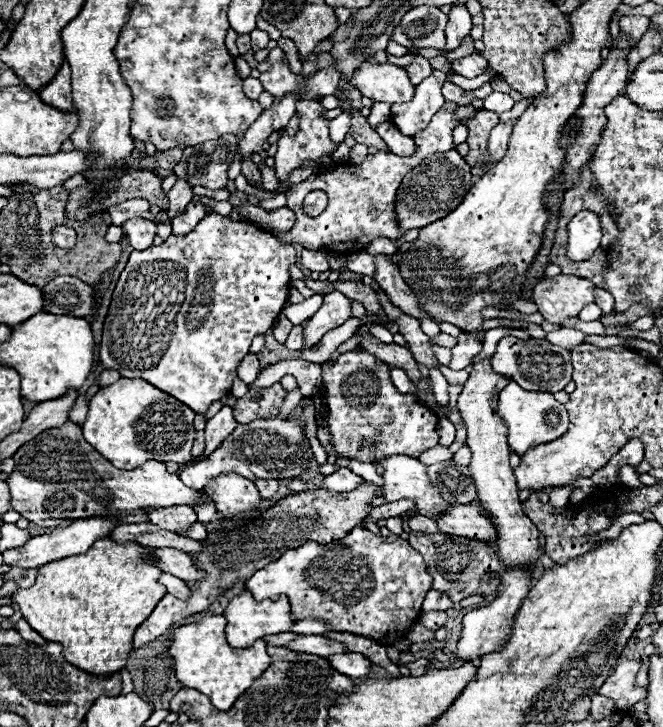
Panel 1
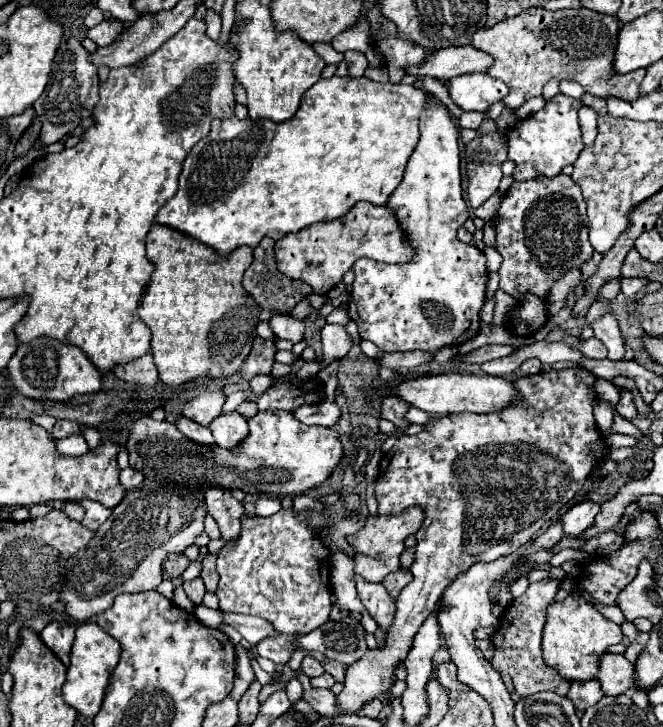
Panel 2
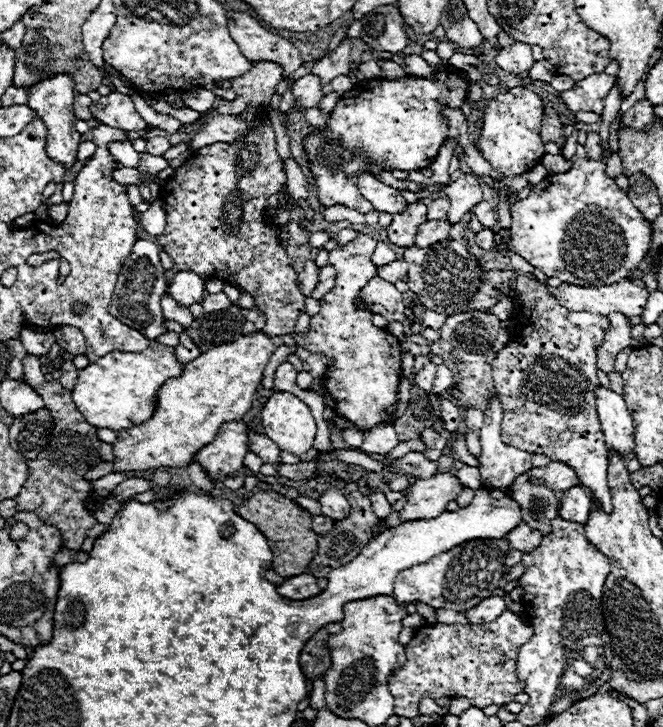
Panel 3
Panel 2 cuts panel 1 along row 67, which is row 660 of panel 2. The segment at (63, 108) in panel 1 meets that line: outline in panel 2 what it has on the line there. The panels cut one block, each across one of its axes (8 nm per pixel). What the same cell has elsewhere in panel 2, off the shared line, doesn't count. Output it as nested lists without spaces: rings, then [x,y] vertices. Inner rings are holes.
[[[52,620],[42,632],[40,638],[44,644],[68,666],[70,664],[70,648],[74,642],[74,624],[68,624],[68,620]]]

